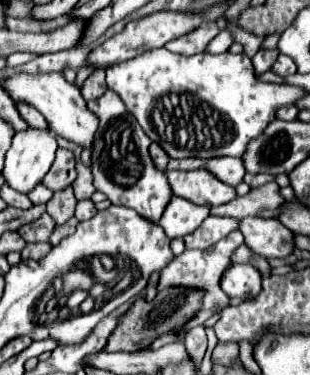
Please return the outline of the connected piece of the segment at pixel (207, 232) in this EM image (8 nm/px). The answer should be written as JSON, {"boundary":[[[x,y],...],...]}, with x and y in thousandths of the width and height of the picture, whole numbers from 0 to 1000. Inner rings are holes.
{"boundary":[[[681,576],[681,581],[668,581],[668,592],[655,592],[655,603],[642,603],[642,613],[629,613],[629,624],[597,635],[597,656],[603,661],[687,656],[694,645],[706,645],[713,635],[726,635],[739,619],[752,619],[765,608],[771,608],[771,587],[758,587],[758,581]]]}

